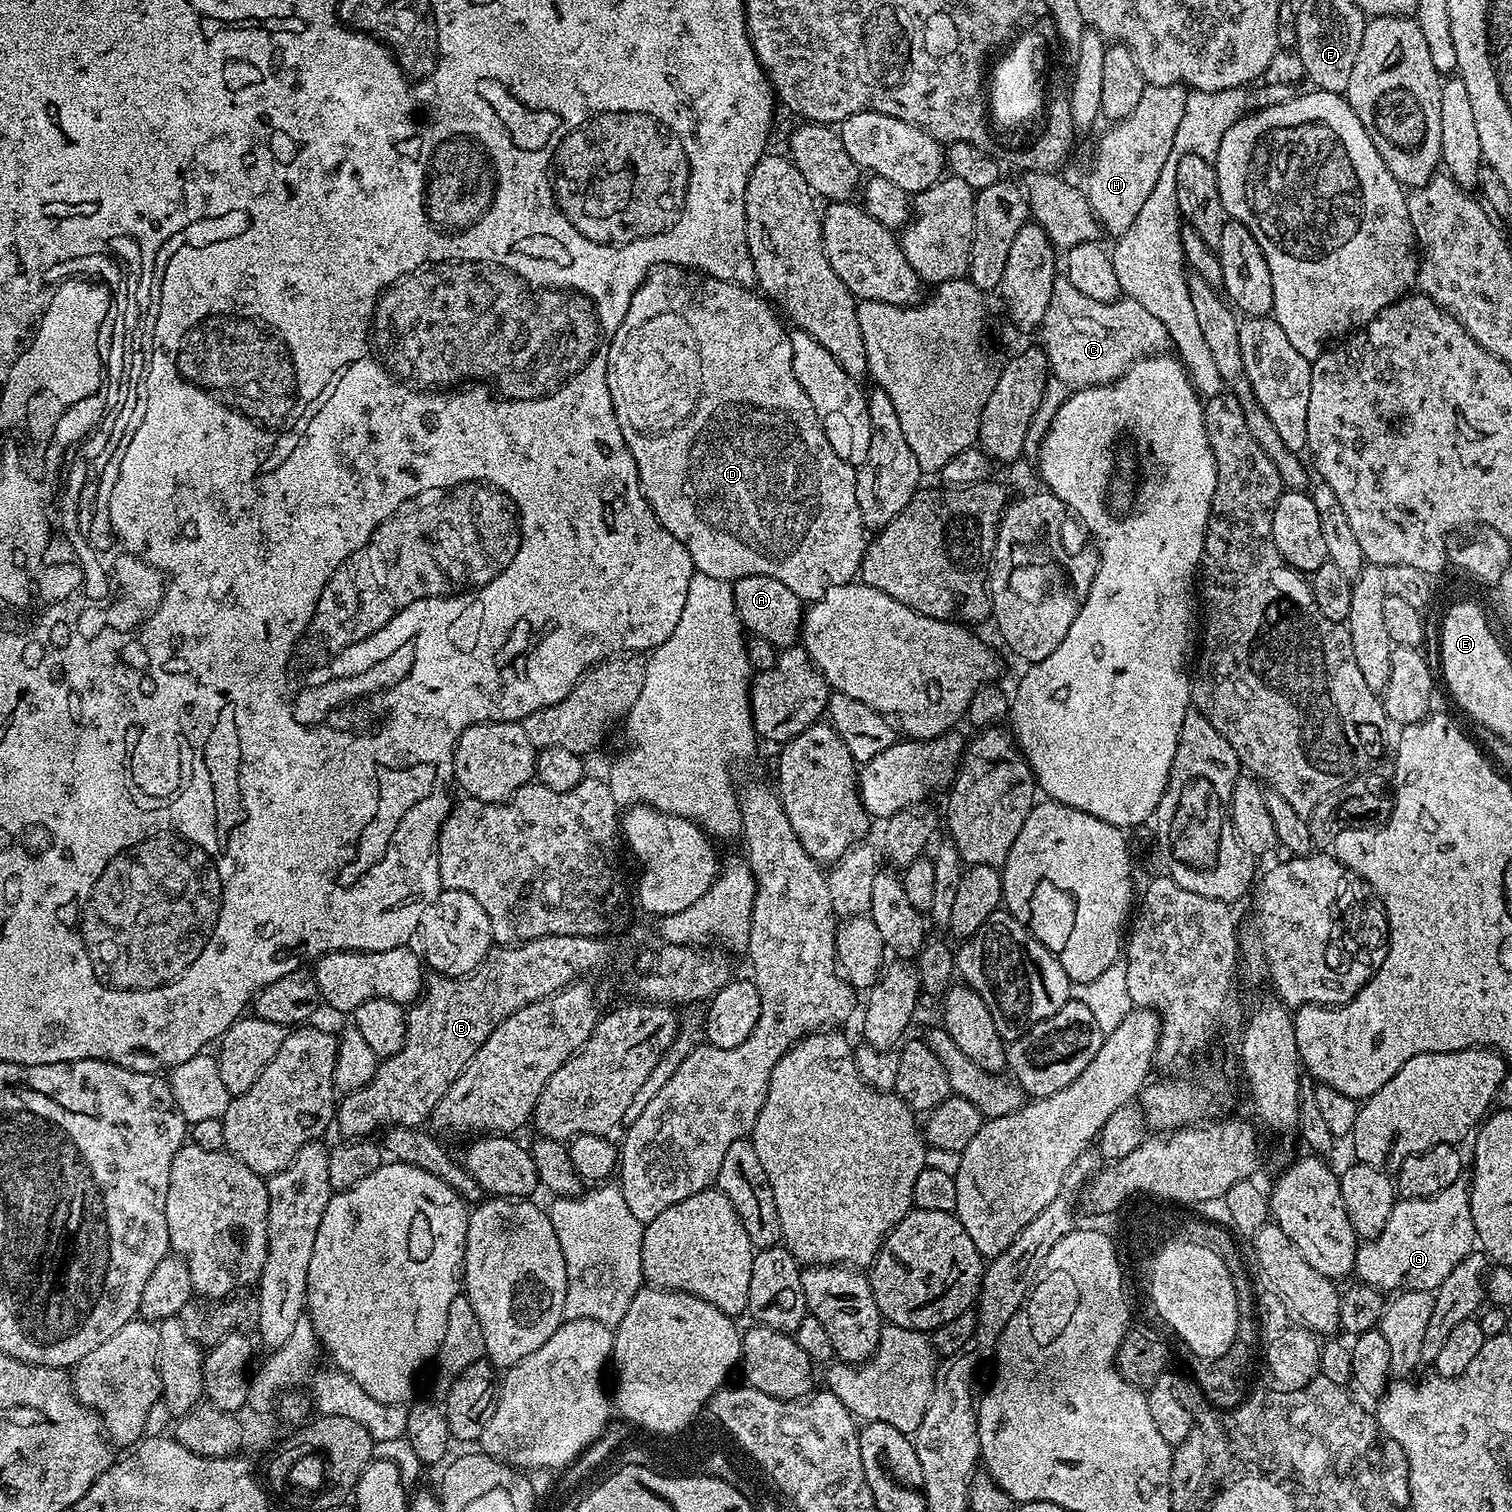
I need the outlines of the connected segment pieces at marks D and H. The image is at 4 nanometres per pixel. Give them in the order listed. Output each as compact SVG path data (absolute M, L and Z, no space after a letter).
M679 264L656 265L638 286L634 298L630 298L626 318L610 342L606 358L606 386L610 390L610 402L618 418L622 438L626 438L630 454L634 454L640 489L644 491L646 502L654 510L658 522L662 522L662 526L666 526L666 530L670 530L670 534L686 546L693 569L710 574L710 578L722 578L729 582L750 574L762 574L766 578L778 578L778 582L794 590L802 601L820 600L826 590L853 583L864 557L866 529L862 522L862 510L858 510L856 468L834 454L814 412L813 403L794 376L791 338L785 321L763 295L755 291L747 292L744 288L747 287L731 280L706 276L691 268L681 268Z
M1182 84L1145 86L1138 106L1130 110L1125 120L1115 121L1112 129L1097 142L1096 161L1086 172L1086 195L1101 229L1112 238L1130 230L1138 210L1142 210L1146 198L1150 198L1150 190L1158 183L1166 158L1172 156L1174 134L1178 134L1182 114L1186 114L1188 93L1189 89Z

